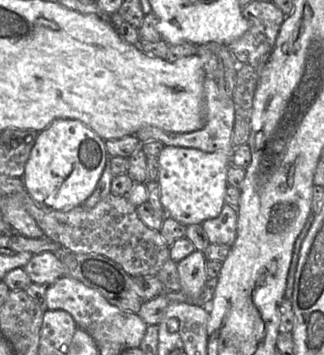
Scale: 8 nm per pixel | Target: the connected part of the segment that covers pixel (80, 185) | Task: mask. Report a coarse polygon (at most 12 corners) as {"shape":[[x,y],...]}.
{"shape":[[77,119],[38,132],[22,176],[40,206],[93,193],[105,140]]}

